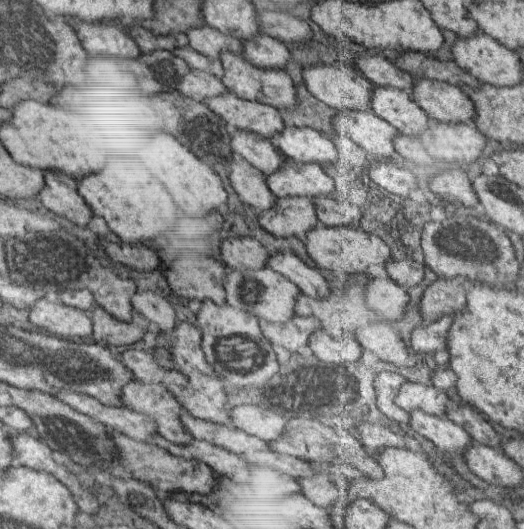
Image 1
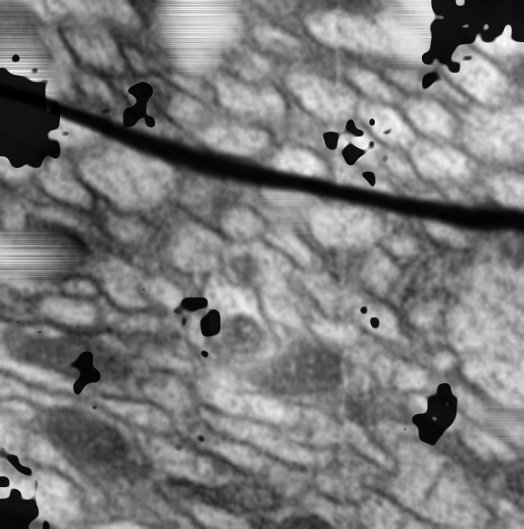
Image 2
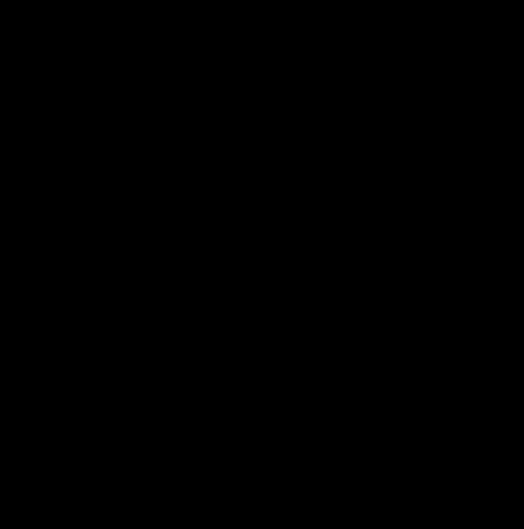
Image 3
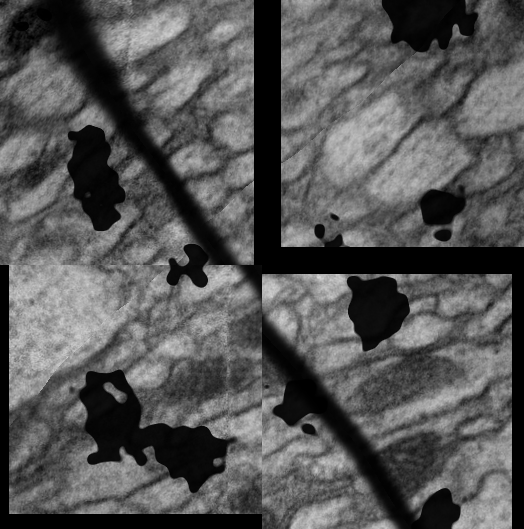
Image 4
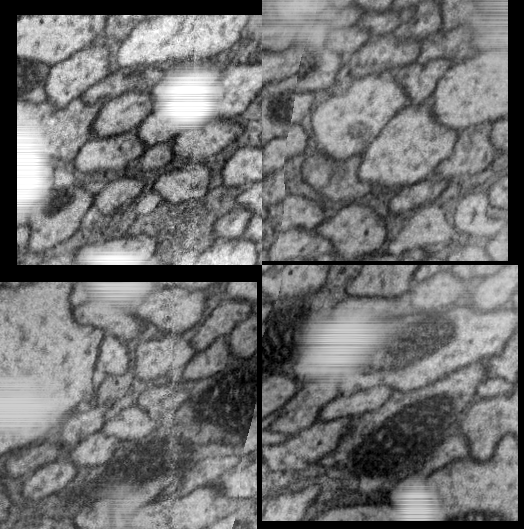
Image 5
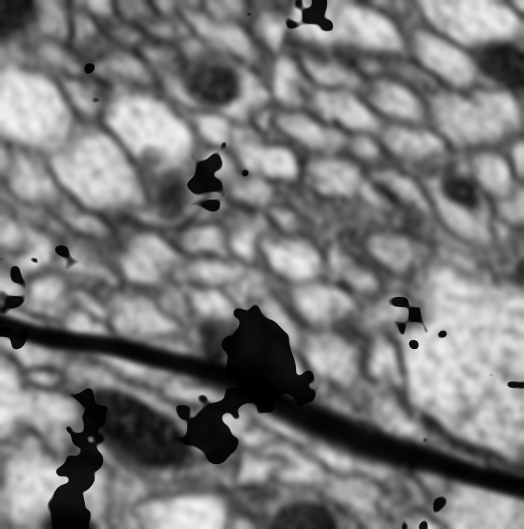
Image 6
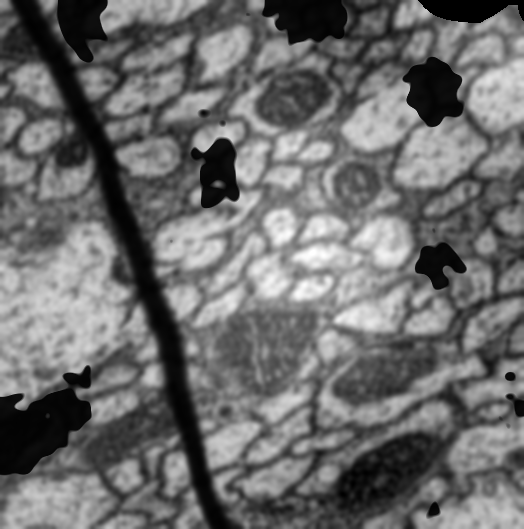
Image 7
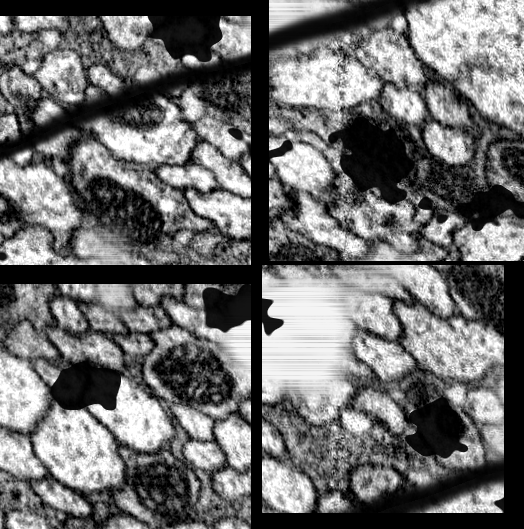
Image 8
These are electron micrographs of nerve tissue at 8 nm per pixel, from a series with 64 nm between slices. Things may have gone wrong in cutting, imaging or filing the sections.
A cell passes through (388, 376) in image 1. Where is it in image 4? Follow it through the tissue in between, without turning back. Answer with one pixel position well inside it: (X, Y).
(204, 324)

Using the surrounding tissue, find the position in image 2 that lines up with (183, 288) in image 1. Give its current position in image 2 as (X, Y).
(188, 265)

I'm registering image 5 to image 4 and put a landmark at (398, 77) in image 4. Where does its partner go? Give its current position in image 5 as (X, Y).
(370, 72)

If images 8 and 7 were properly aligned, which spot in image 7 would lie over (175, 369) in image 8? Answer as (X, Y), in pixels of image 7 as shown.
(317, 88)

